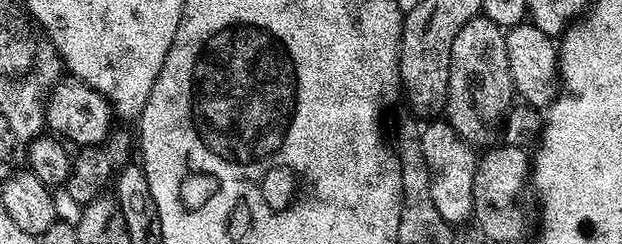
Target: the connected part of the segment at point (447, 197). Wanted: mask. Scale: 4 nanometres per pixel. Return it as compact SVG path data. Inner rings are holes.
M447 120L429 121L432 122L420 129L420 142L426 167L430 171L430 195L434 199L434 207L438 207L438 215L442 215L448 225L459 227L463 221L473 220L474 171L478 157L472 154L475 153L473 146L462 140Z

